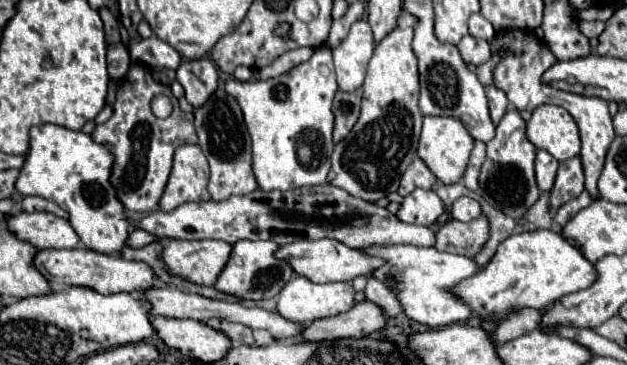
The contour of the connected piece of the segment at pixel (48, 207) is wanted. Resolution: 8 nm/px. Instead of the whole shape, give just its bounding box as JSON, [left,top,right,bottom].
[21,196,69,220]

